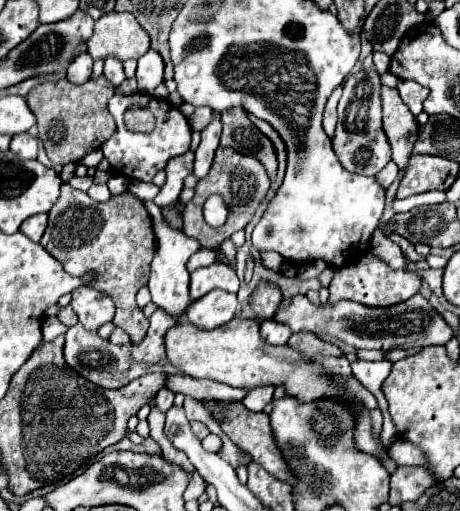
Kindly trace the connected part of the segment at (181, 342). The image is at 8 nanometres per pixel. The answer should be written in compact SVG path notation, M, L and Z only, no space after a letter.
M234 316L230 322L214 330L202 330L190 322L176 324L166 332L166 352L168 352L170 364L192 378L208 378L208 380L224 382L232 388L244 388L244 390L252 390L258 386L284 386L286 396L292 396L302 404L322 400L322 398L348 404L354 414L356 450L370 454L374 458L388 454L382 440L372 434L370 410L354 394L350 394L342 384L336 384L332 380L332 374L324 370L322 364L308 360L302 352L290 346L272 346L266 340L262 340L260 322L256 318Z

